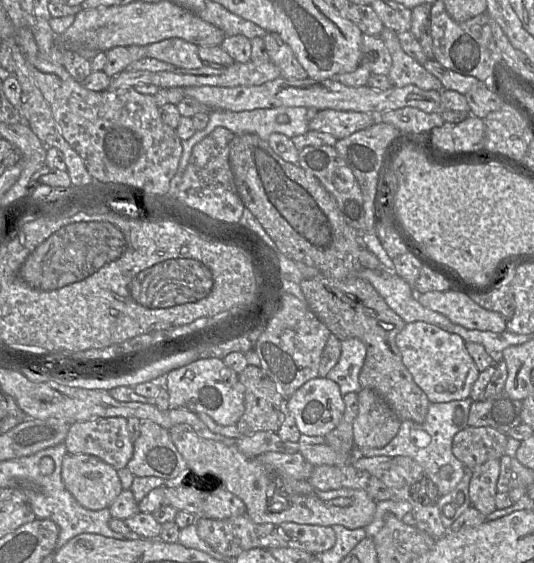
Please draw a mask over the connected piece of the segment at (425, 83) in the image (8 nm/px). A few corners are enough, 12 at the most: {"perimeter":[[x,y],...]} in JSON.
{"perimeter":[[397,32],[380,37],[392,58],[394,87],[443,90],[439,79],[404,52]]}

